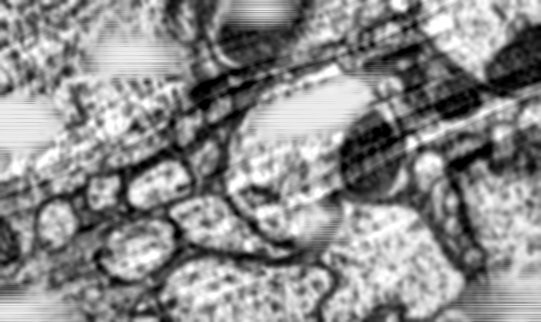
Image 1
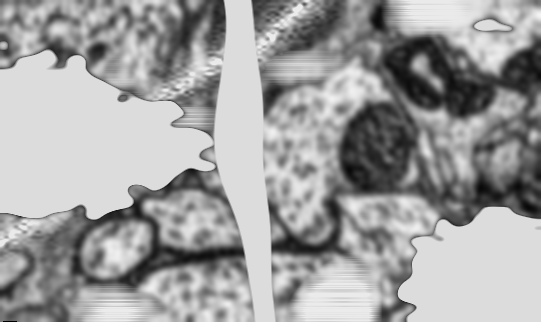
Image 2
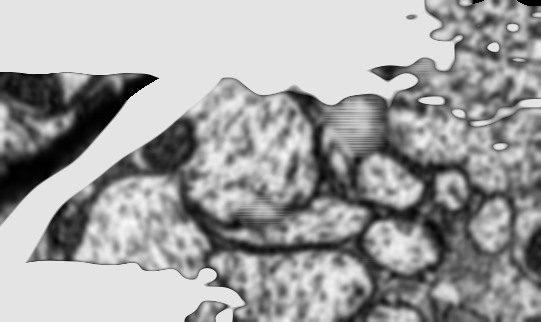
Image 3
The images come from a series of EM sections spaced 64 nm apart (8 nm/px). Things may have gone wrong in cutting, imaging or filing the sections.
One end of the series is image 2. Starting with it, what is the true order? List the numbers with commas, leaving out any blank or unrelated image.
2, 1, 3

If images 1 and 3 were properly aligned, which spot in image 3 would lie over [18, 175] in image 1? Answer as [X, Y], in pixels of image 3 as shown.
[540, 169]

